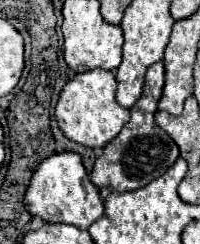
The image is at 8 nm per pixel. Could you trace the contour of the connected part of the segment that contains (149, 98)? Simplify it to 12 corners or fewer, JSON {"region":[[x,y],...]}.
{"region":[[163,63],[145,73],[131,119],[103,147],[89,179],[141,189],[179,157],[155,117]]}

